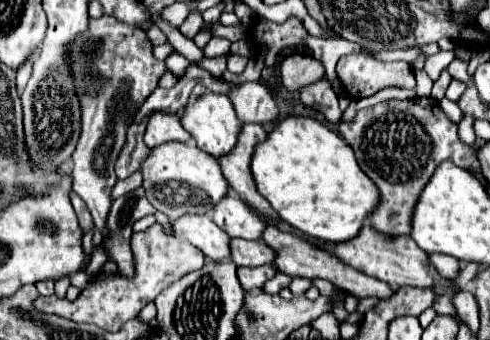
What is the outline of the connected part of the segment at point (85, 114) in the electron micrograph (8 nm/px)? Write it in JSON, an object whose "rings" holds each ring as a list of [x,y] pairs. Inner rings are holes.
{"rings":[[[114,16],[90,20],[88,32],[70,44],[70,60],[82,106],[82,136],[72,154],[72,190],[88,204],[94,226],[108,238],[110,230],[106,218],[112,206],[110,190],[114,188],[114,182],[118,182],[114,162],[126,144],[126,132],[134,114],[156,90],[160,76],[166,72],[166,64],[154,58],[152,42],[144,30],[124,24]]]}

